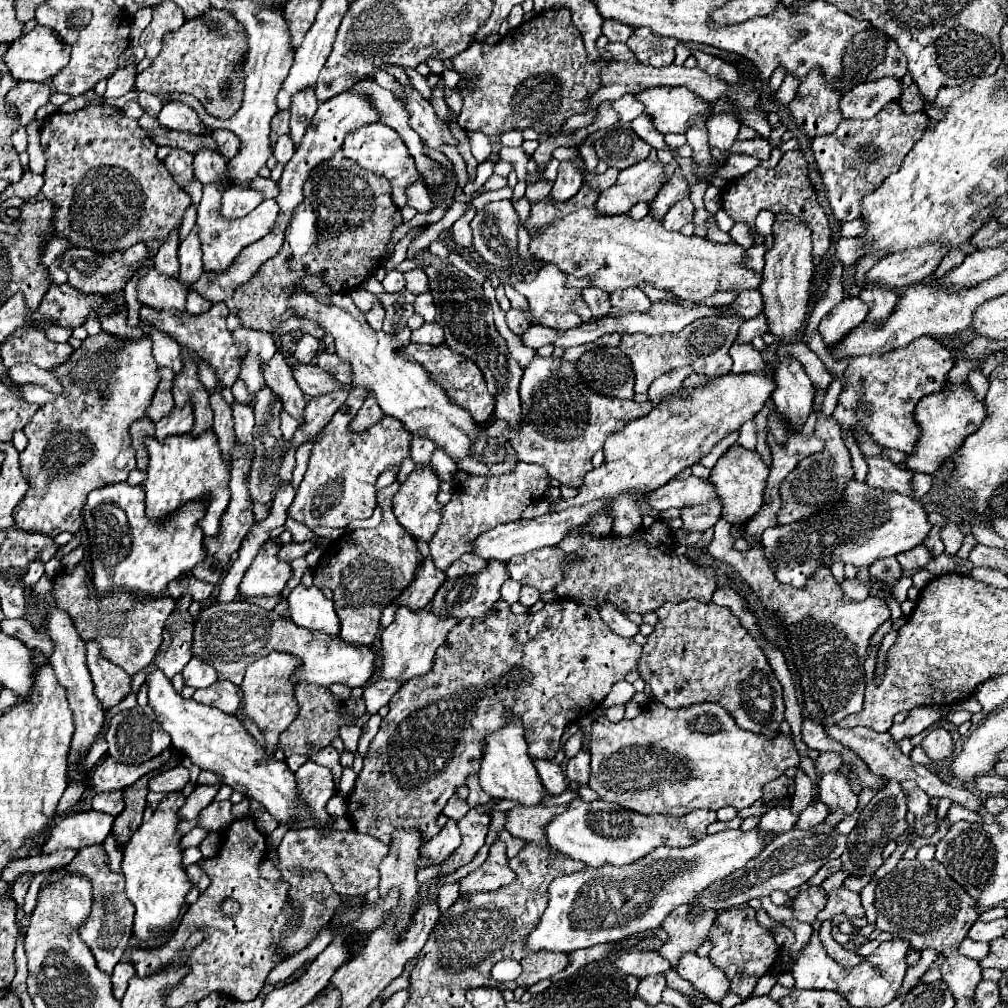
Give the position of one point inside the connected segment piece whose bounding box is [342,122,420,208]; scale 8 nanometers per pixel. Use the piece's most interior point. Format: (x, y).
(377, 148)

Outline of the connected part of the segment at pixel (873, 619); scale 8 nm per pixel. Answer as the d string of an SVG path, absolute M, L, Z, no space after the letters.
M720 518L714 526L714 536L708 544L708 552L718 562L734 566L758 594L766 610L782 618L784 634L794 652L802 680L806 714L826 726L838 724L848 714L860 712L864 706L864 660L868 638L882 622L890 618L890 608L886 606L886 602L876 596L868 596L862 602L842 602L840 584L830 578L830 570L816 570L816 574L810 576L810 582L802 590L778 584L770 564L762 556L762 550L734 550L734 538L730 530L730 522L726 522L726 518Z

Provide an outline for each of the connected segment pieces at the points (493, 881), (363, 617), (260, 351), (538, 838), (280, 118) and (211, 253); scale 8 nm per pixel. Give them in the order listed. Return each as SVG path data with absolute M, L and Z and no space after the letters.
M494 840L486 862L458 882L460 896L470 892L492 892L492 890L510 886L514 878L516 878L514 870L510 870L508 858L506 858L506 842Z
M398 482L378 492L382 522L374 530L346 532L326 546L318 566L314 568L314 584L328 586L334 592L334 606L340 618L340 638L352 644L370 646L378 634L382 610L392 604L414 580L422 566L422 556L416 550L414 538L398 524L392 514L392 498L398 492Z
M238 328L232 336L238 344L248 346L248 352L242 356L240 378L244 380L248 394L252 398L248 406L254 408L258 390L266 388L266 380L262 378L262 366L266 362L270 362L270 358L276 352L276 346L274 346L274 340L272 340L270 334L258 332L258 330L252 330L252 328Z
M568 804L560 806L536 806L536 808L524 808L516 806L506 812L506 830L512 836L518 836L526 842L542 842L542 826L554 818L554 814L562 814Z
M288 110L286 112L278 112L274 116L274 140L272 140L272 144L278 140L278 136L288 134L288 120L290 120L290 112Z
M222 182L204 186L204 196L198 206L198 218L196 218L196 226L198 226L198 234L200 234L200 242L202 242L202 254L204 254L202 256L204 270L214 272L214 274L228 270L232 266L232 262L238 258L238 254L244 250L244 246L250 246L252 242L266 236L272 230L274 220L278 216L278 204L274 200L264 200L248 216L228 222L228 220L222 220L222 216L220 216L220 198L222 198Z

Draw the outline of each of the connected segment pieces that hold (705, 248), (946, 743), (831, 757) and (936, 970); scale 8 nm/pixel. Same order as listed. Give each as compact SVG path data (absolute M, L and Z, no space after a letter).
M582 184L580 192L574 198L570 198L568 202L552 204L548 198L544 198L542 202L532 204L532 212L526 222L530 236L534 234L534 230L544 228L548 224L548 228L542 236L530 240L530 252L534 254L536 260L550 262L550 264L558 266L562 272L568 272L568 274L572 272L578 278L590 276L592 286L602 288L604 292L638 286L638 282L650 282L652 286L656 286L660 290L670 290L676 296L680 296L682 300L690 300L690 302L702 302L716 292L758 290L758 286L762 284L762 272L754 272L754 270L746 268L744 246L736 244L736 242L720 244L720 242L712 242L712 240L706 240L706 238L700 238L694 234L684 236L682 232L670 232L662 226L662 222L654 220L652 216L646 216L642 220L632 220L628 214L602 216L594 210L594 202L596 202L598 194L600 194L598 190L590 190L586 184Z
M938 728L934 732L930 732L924 740L922 740L922 748L926 750L928 758L934 762L942 762L946 758L952 756L954 750L954 742L950 732L946 732L944 728Z
M822 752L814 764L816 764L816 772L824 774L824 772L830 772L830 770L842 766L842 756L838 756L836 752Z
M938 956L938 960L928 968L928 972L922 976L922 980L924 982L938 982L938 980L942 980L942 974L940 974L942 962L944 962L944 956Z

